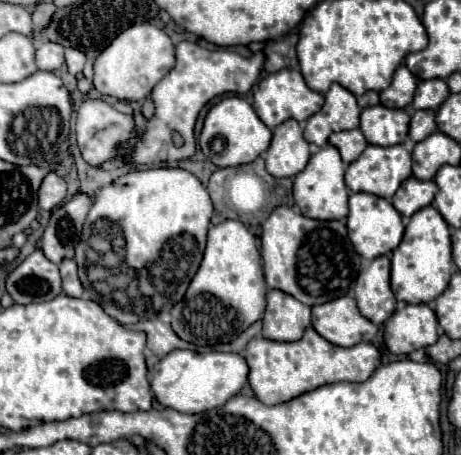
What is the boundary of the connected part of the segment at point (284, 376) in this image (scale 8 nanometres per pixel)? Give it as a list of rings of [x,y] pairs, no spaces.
[[[311,326],[297,342],[275,342],[263,336],[251,338],[245,360],[249,364],[249,384],[263,404],[281,404],[303,392],[315,390],[333,382],[365,382],[381,364],[381,352],[371,342],[361,342],[351,348],[341,348],[321,338]]]

